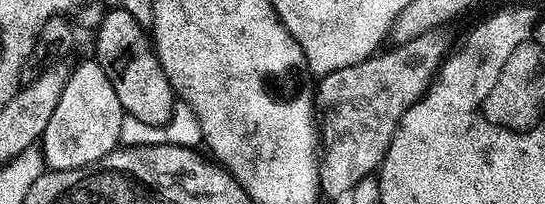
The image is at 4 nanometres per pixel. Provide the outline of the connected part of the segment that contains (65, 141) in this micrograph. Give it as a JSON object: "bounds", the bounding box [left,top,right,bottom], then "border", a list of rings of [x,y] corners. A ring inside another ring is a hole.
{"bounds":[38,60,125,170],"border":[[[95,60],[78,63],[72,71],[67,71],[64,87],[58,96],[58,108],[50,112],[44,137],[38,143],[45,167],[48,170],[77,170],[102,160],[120,146],[125,116],[122,104],[118,104],[114,84],[110,84],[110,76],[102,72]]]}

